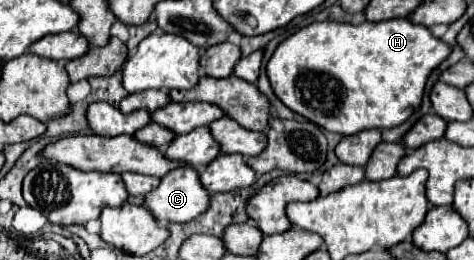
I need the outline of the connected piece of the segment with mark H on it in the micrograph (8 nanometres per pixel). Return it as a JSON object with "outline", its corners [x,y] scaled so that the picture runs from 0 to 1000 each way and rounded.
{"outline":[[[857,69],[755,100],[662,85],[599,154],[561,269],[578,362],[612,423],[675,492],[743,523],[781,492],[852,477],[890,400],[903,292],[949,200],[954,177]]]}

